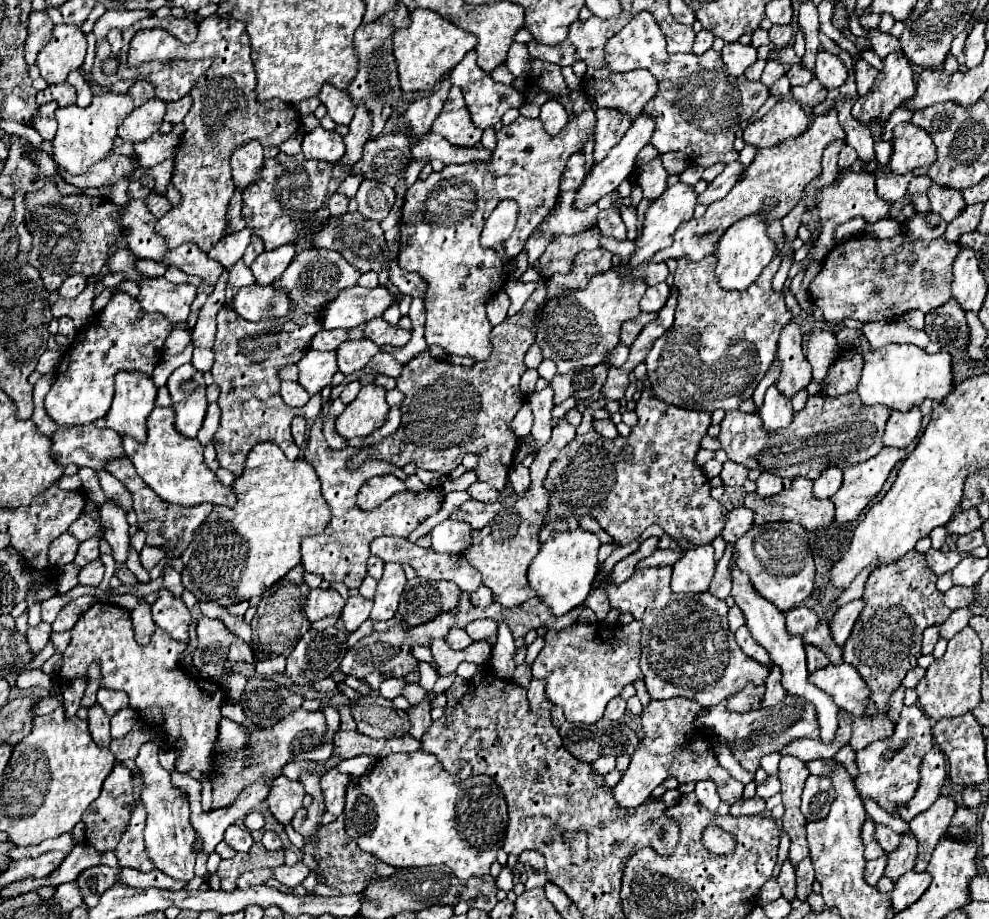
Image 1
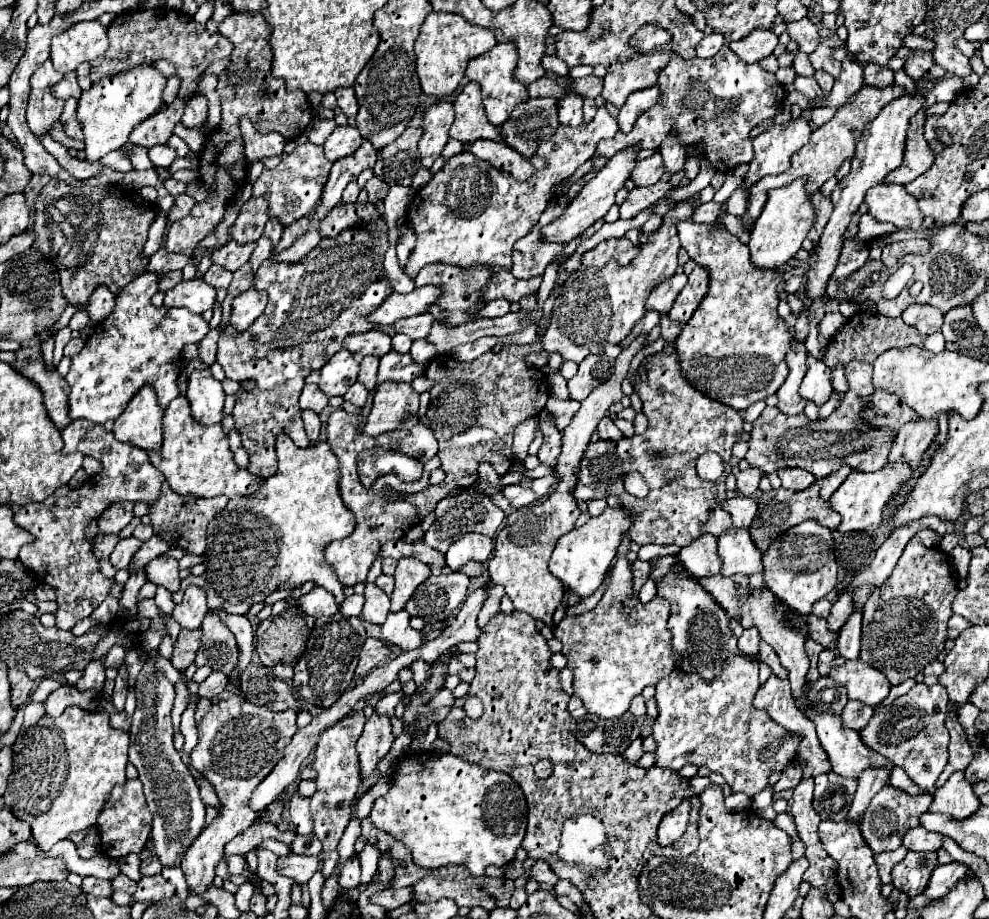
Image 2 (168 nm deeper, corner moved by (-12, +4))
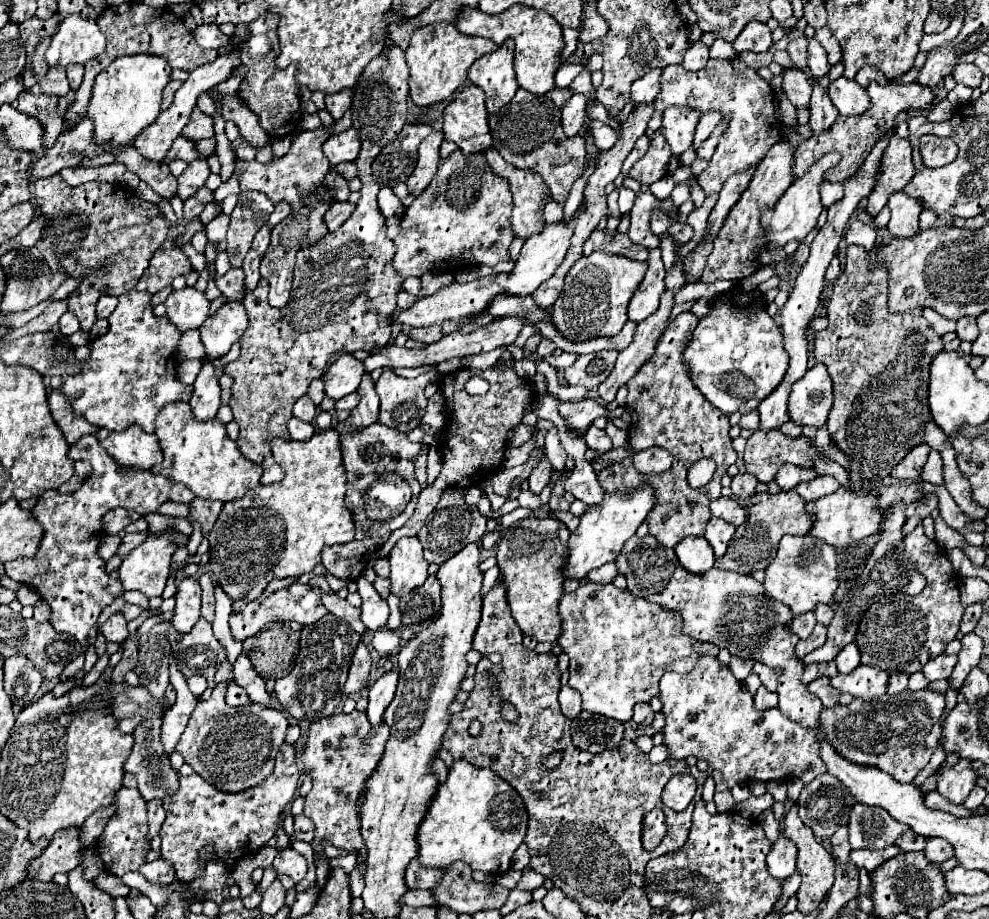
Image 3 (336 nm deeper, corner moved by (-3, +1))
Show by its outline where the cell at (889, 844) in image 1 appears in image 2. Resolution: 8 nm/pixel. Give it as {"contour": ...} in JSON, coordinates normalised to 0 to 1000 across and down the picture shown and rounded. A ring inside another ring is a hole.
{"contour":[[[928,899],[924,903],[918,903],[918,908],[914,910],[912,918],[918,925],[948,925],[952,914],[950,914],[948,905],[938,905],[936,901]]]}

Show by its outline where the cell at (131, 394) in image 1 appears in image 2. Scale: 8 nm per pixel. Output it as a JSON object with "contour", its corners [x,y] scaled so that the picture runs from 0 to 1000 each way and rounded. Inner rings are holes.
{"contour":[[[148,418],[117,455],[113,470],[121,481],[131,481],[146,490],[160,490],[164,485],[164,455],[166,444],[160,440],[156,422]]]}

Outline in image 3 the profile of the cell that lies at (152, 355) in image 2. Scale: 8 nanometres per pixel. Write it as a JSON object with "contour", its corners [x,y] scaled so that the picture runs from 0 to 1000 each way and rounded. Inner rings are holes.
{"contour":[[[132,314],[130,319],[120,323],[120,332],[116,341],[110,345],[110,362],[98,367],[92,378],[92,391],[82,395],[82,406],[74,410],[64,410],[64,430],[74,441],[78,452],[86,452],[86,456],[98,465],[106,465],[110,469],[126,469],[132,462],[141,462],[149,471],[157,471],[157,456],[161,447],[173,436],[191,436],[195,430],[195,419],[187,419],[179,412],[177,406],[177,378],[183,362],[171,354],[169,345],[157,345],[153,334],[153,321],[147,317]]]}

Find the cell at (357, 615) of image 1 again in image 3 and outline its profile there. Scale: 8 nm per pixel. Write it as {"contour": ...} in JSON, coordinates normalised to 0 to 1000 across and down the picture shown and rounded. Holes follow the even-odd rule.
{"contour":[[[367,626],[361,628],[361,643],[367,650],[367,658],[365,658],[365,676],[371,680],[371,684],[381,687],[385,682],[389,682],[391,671],[393,671],[393,658],[389,652],[385,652],[385,647],[379,643],[377,634],[373,634]]]}

